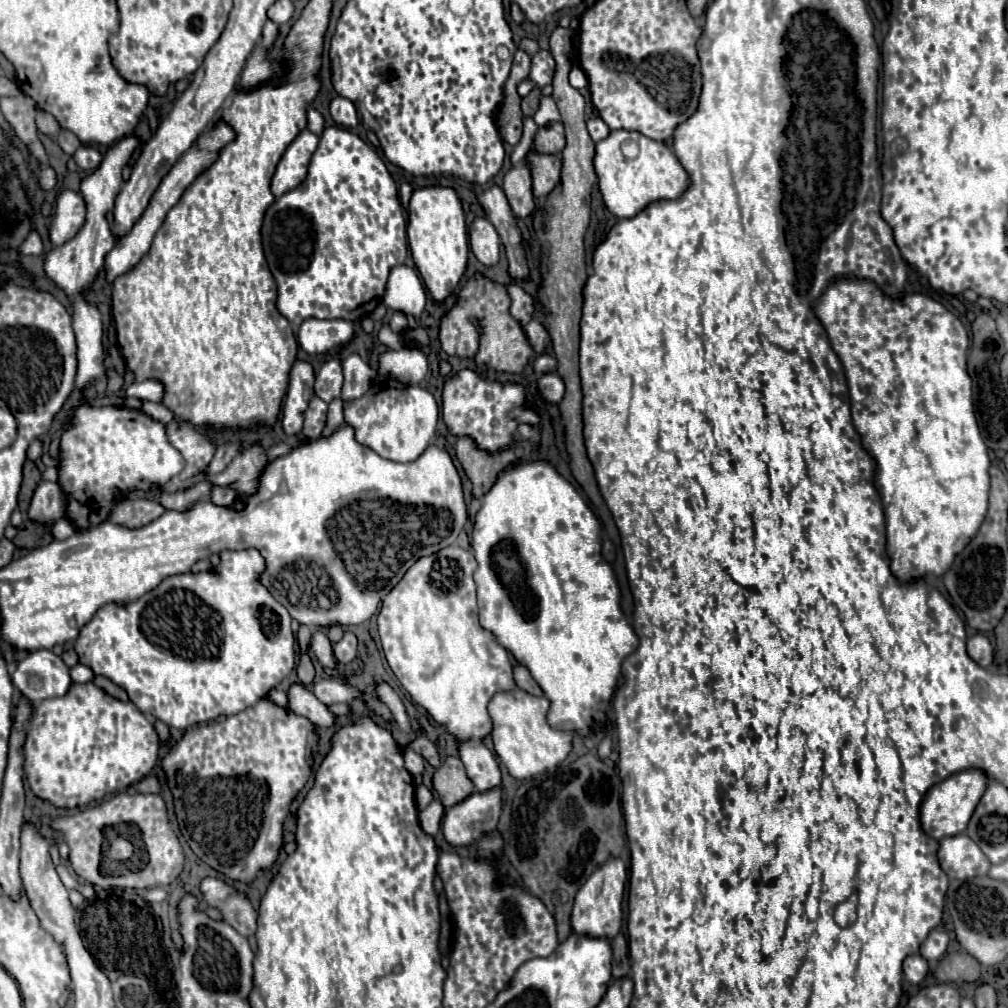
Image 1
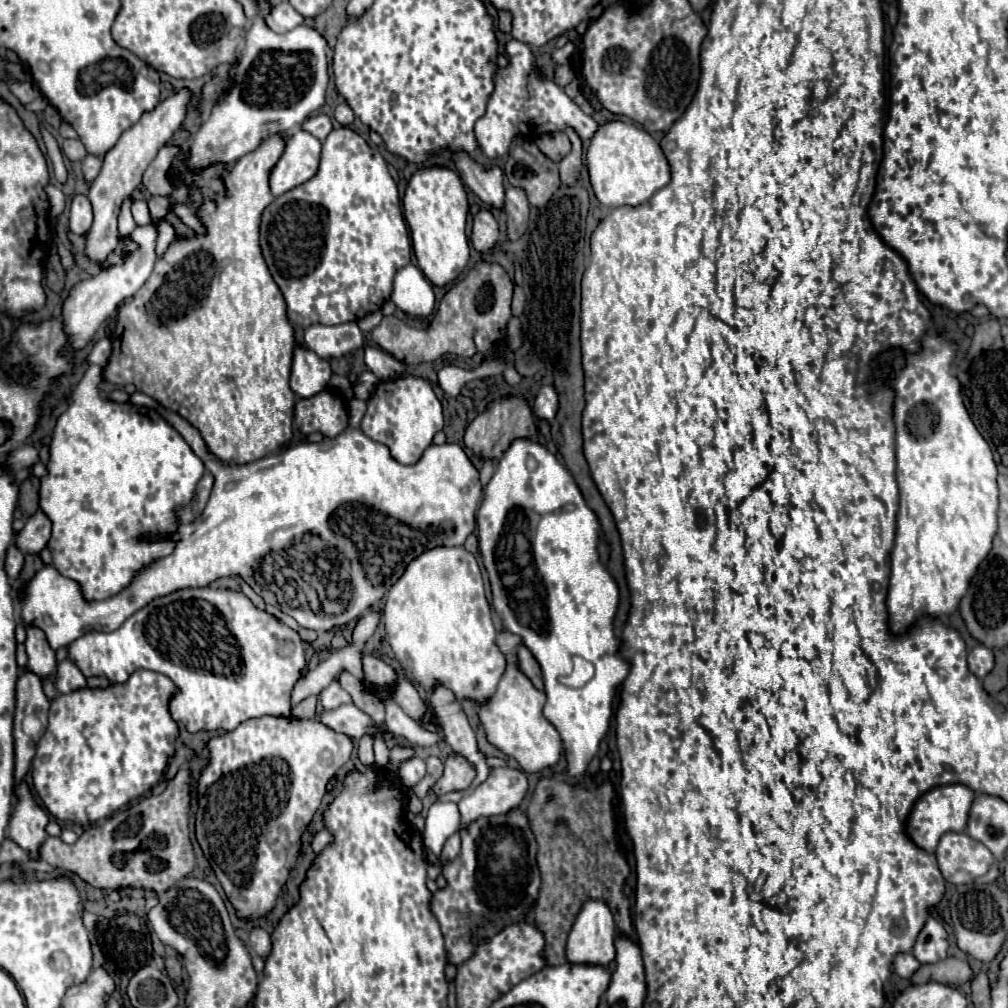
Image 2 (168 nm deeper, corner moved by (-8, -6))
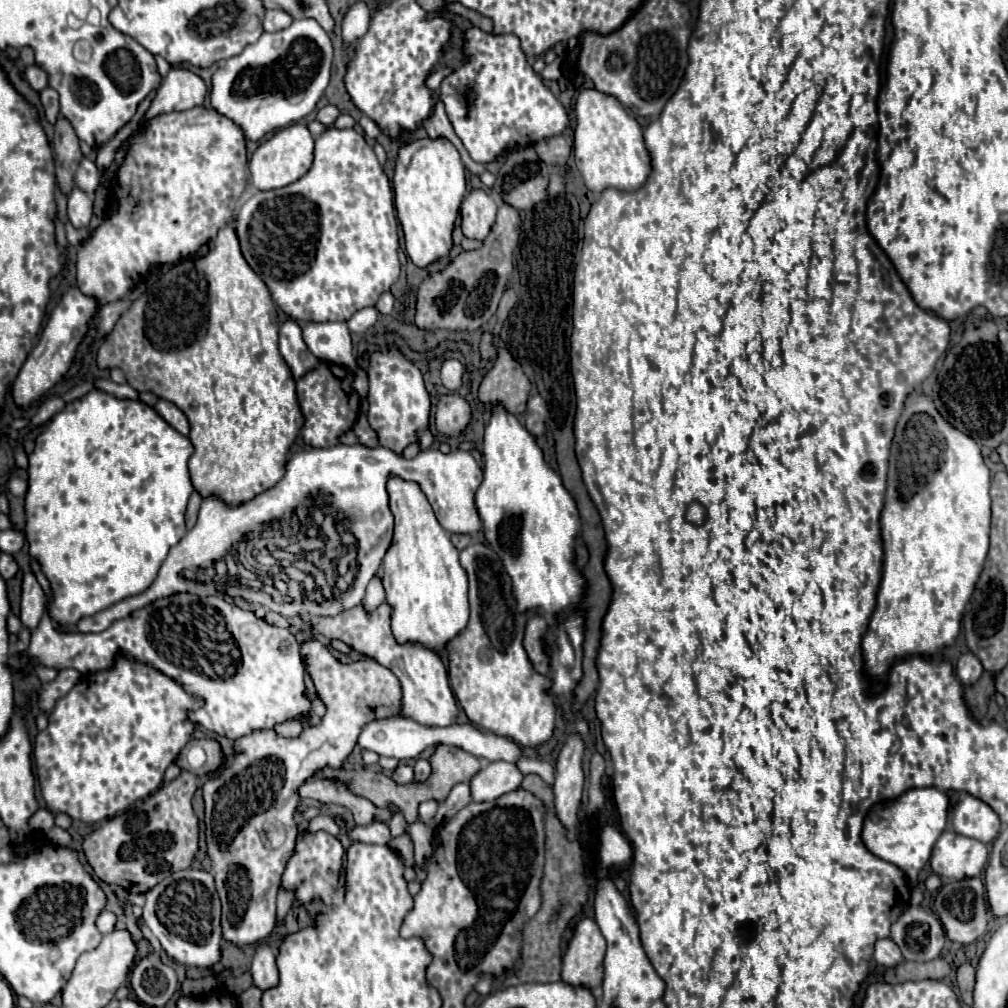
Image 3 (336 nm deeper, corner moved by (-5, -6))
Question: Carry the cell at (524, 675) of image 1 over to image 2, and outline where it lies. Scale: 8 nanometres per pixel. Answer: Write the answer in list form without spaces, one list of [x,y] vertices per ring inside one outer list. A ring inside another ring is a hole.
[[[519,645],[519,651],[517,651],[517,667],[525,677],[529,677],[529,681],[535,685],[535,689],[543,691],[543,679],[541,679],[539,663],[533,659],[533,655],[529,655],[529,649],[523,645]]]

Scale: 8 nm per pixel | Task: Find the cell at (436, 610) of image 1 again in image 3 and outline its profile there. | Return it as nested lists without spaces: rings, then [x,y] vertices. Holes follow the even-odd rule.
[[[390,475],[386,491],[394,515],[394,535],[382,561],[382,581],[386,601],[394,609],[392,631],[400,643],[422,643],[440,653],[468,623],[466,571],[458,561],[458,549],[450,543],[450,533],[440,527],[420,485]]]

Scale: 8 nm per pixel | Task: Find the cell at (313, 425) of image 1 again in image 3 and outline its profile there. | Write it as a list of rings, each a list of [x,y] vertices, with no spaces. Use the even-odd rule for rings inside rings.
[[[318,361],[318,367],[308,371],[296,381],[298,401],[304,413],[304,427],[302,437],[306,445],[312,447],[334,447],[338,445],[338,439],[342,433],[350,431],[358,417],[358,405],[360,397],[352,387],[354,375],[348,367],[330,363],[330,361]]]

